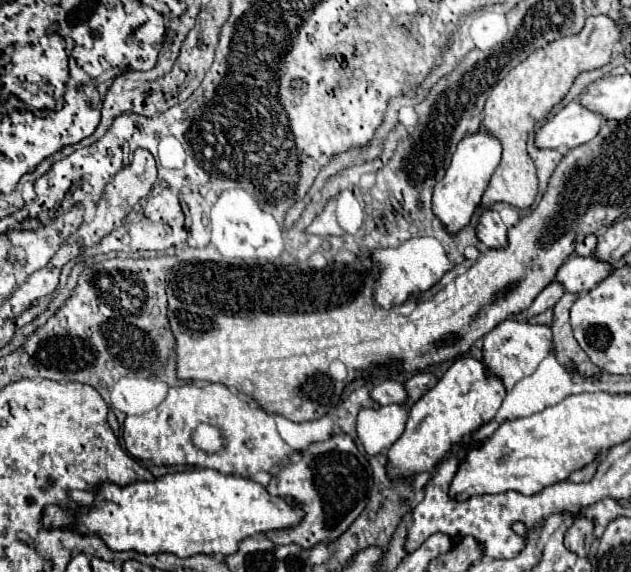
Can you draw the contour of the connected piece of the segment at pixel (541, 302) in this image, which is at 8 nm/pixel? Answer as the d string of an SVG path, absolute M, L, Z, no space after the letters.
M549 283L549 285L535 297L535 301L531 303L531 307L529 307L527 311L515 315L515 319L525 321L525 319L529 319L529 317L535 317L535 315L539 315L539 313L543 313L543 311L555 307L555 303L561 299L563 293L565 293L563 285L559 285L559 283Z

